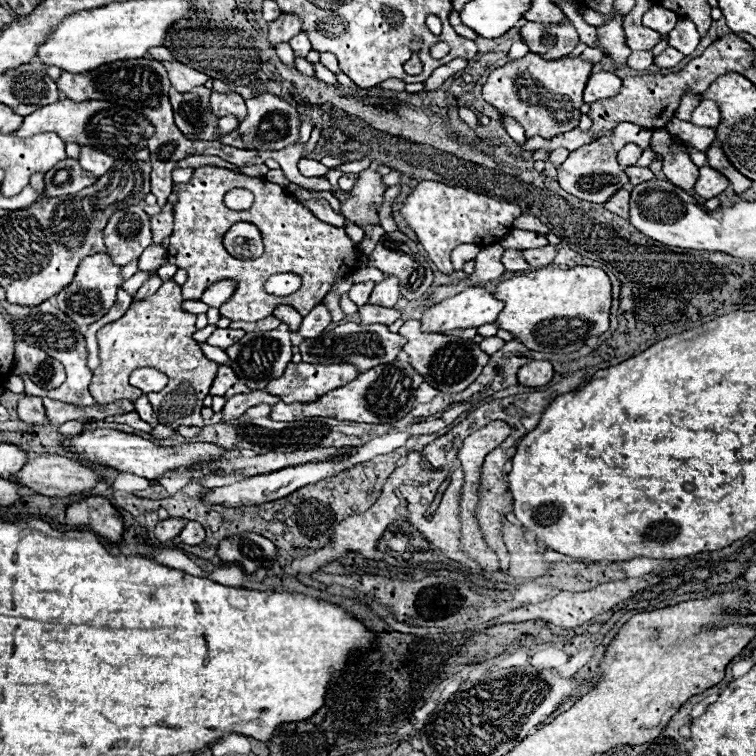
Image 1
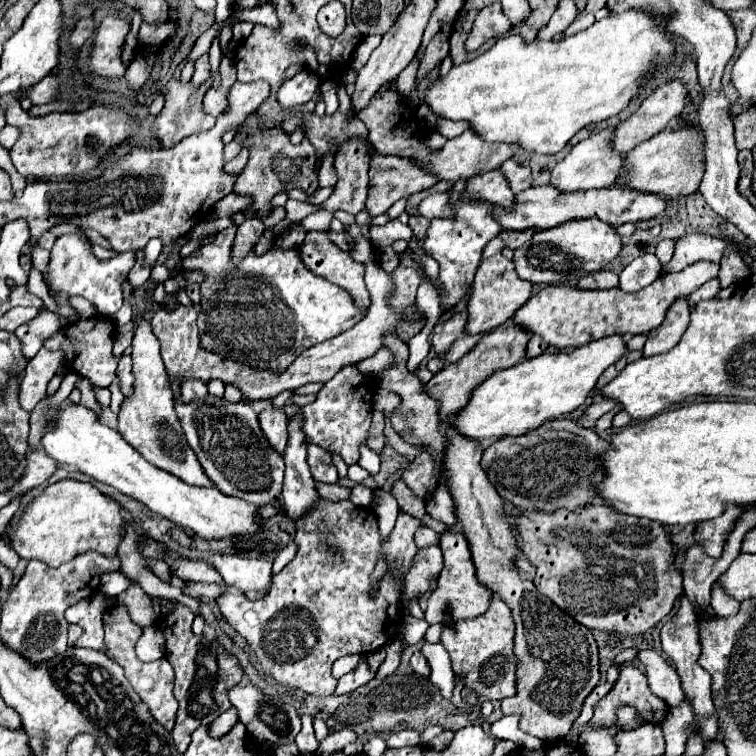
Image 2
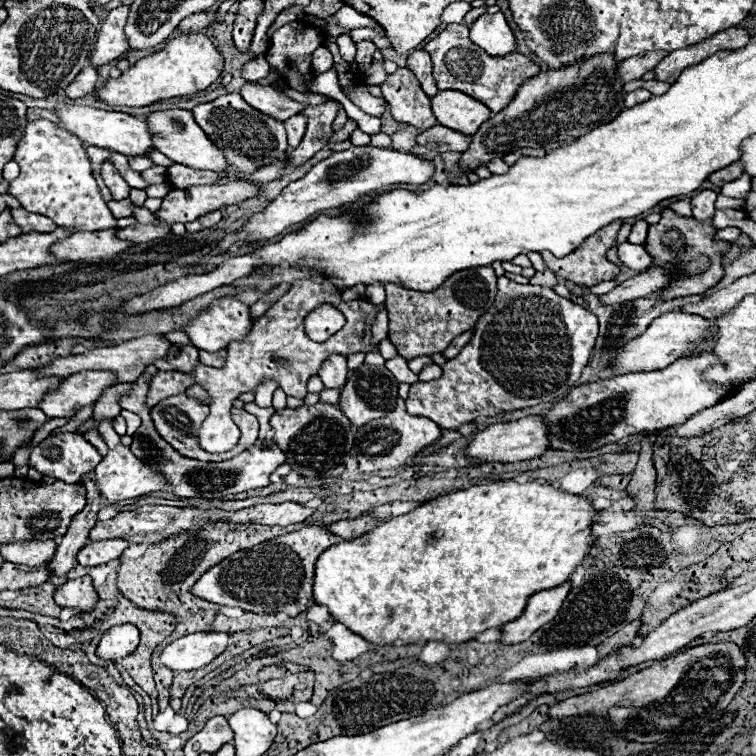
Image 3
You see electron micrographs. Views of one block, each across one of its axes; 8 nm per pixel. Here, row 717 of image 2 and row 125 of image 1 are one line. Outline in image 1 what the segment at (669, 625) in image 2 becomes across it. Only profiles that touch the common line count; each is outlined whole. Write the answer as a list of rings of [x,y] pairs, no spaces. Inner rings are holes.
[[[702,100],[700,106],[692,112],[690,122],[702,128],[716,128],[716,124],[720,122],[720,110],[716,106],[716,102],[712,100]]]

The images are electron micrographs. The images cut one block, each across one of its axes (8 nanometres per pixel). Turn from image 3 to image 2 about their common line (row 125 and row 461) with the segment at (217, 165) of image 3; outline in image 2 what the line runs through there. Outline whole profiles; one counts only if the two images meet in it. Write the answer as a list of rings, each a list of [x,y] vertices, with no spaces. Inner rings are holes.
[[[128,280],[122,282],[122,292],[124,292],[124,302],[132,306],[132,322],[136,326],[134,338],[132,338],[132,372],[134,372],[134,392],[124,398],[120,412],[118,412],[118,432],[124,436],[124,440],[136,448],[150,464],[156,468],[162,468],[166,472],[174,472],[180,480],[186,480],[186,484],[194,486],[212,486],[208,476],[204,474],[196,454],[188,446],[184,432],[180,428],[180,420],[174,412],[174,392],[168,382],[166,368],[162,364],[160,356],[160,344],[158,338],[154,336],[150,322],[138,314],[138,304],[134,298],[134,288]]]

